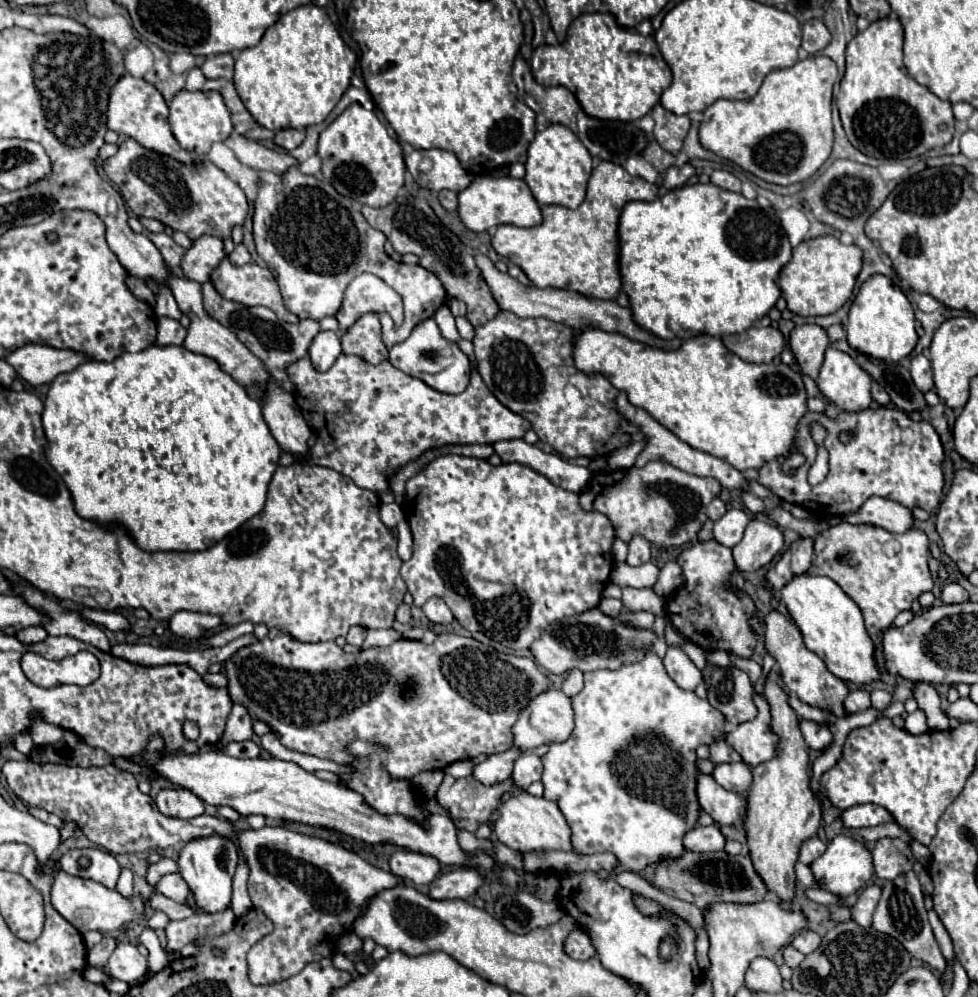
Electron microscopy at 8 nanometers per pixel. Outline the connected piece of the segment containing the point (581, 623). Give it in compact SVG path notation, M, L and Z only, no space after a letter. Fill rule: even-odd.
M594 608L546 626L542 638L532 642L530 652L534 660L552 674L564 674L572 668L580 668L582 672L590 672L598 668L616 670L622 664L642 660L644 652L652 648L654 640L656 634L652 630L634 630L634 628L620 626L610 616Z

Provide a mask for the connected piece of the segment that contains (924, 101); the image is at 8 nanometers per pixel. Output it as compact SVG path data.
M886 16L872 22L864 32L856 34L846 46L846 72L840 82L840 94L836 97L842 126L854 148L866 156L874 158L918 158L920 154L942 148L952 140L954 134L954 114L952 104L940 100L926 86L920 86L914 78L908 76L902 62L902 38L904 30L896 16Z

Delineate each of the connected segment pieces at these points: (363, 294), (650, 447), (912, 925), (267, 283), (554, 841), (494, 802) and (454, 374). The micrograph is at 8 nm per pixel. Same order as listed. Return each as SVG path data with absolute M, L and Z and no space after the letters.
M360 274L344 290L342 306L336 314L338 336L346 334L348 328L364 314L386 312L396 316L400 310L402 298L394 288L386 286L386 282L374 274Z
M624 392L618 394L616 406L618 406L618 410L620 410L632 424L638 424L638 426L642 428L642 432L648 436L646 448L644 448L642 454L636 458L634 466L644 466L644 464L650 462L650 460L668 460L670 464L674 464L674 466L678 466L680 470L686 470L686 472L690 472L690 474L716 478L716 480L722 484L722 488L728 488L728 490L742 490L742 488L746 488L746 480L742 478L742 474L740 474L734 466L730 466L730 464L728 464L726 460L722 460L722 458L716 458L716 456L712 456L712 454L694 450L694 448L690 448L686 442L678 440L670 430L666 430L662 424L658 424L646 410L632 406L632 404L628 402L628 396L626 396Z
M906 872L894 880L890 880L880 896L880 902L874 910L874 918L872 918L872 928L882 932L882 934L890 934L894 936L898 942L902 942L902 946L918 960L926 962L932 970L938 972L938 976L944 976L946 972L946 960L936 944L936 938L932 934L932 928L928 924L926 918L926 908L924 908L924 898L922 898L922 890L920 890L920 882L918 876L914 872Z
M224 258L210 274L210 282L214 284L216 292L226 298L226 300L232 300L232 302L238 302L238 304L244 304L244 306L266 306L270 308L280 320L286 320L286 322L298 322L298 316L296 314L290 314L282 302L282 296L280 296L280 290L278 290L278 284L276 284L276 278L272 276L272 272L268 268L262 268L258 266L256 262L252 264L246 264L246 266L234 266L230 264L228 258Z
M520 792L518 796L510 796L508 800L504 800L498 806L498 812L500 816L494 822L494 832L502 844L514 850L534 850L534 852L540 852L540 850L570 852L572 850L572 844L570 844L572 832L554 802L532 796L528 792Z
M444 774L442 786L438 788L440 806L450 810L450 816L458 828L474 832L482 822L486 822L498 806L498 800L504 792L508 792L510 782L502 782L496 786L482 786L468 778L452 778Z
M428 318L426 322L420 322L404 342L396 344L390 350L390 364L394 364L396 368L400 368L402 372L406 372L414 378L420 378L430 388L434 388L438 392L446 392L446 394L464 392L464 388L468 386L468 380L470 380L470 362L468 362L466 354L454 342L442 338L442 334L432 318Z

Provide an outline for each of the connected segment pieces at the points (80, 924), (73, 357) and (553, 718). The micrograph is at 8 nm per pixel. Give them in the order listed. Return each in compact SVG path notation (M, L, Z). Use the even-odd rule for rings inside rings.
M58 872L54 886L52 886L52 906L78 930L78 932L88 932L88 930L100 930L102 934L120 930L124 924L130 920L144 920L144 908L146 900L140 896L126 898L118 890L108 890L106 886L94 882L94 880L84 880L78 876L70 876L66 872Z
M26 344L14 350L12 354L8 354L6 358L6 362L14 366L16 374L32 386L48 384L58 374L70 372L86 360L90 358L82 352L60 350L60 348L52 348L44 344Z
M550 688L542 692L538 698L530 700L526 708L520 710L518 722L512 726L512 746L516 750L532 750L540 744L550 744L550 742L564 742L574 730L574 710L570 704L570 698L556 688Z

